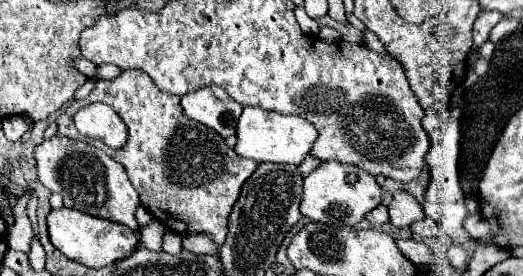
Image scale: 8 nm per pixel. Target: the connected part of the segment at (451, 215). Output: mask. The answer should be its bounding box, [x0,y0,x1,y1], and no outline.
[423,104,469,244]

